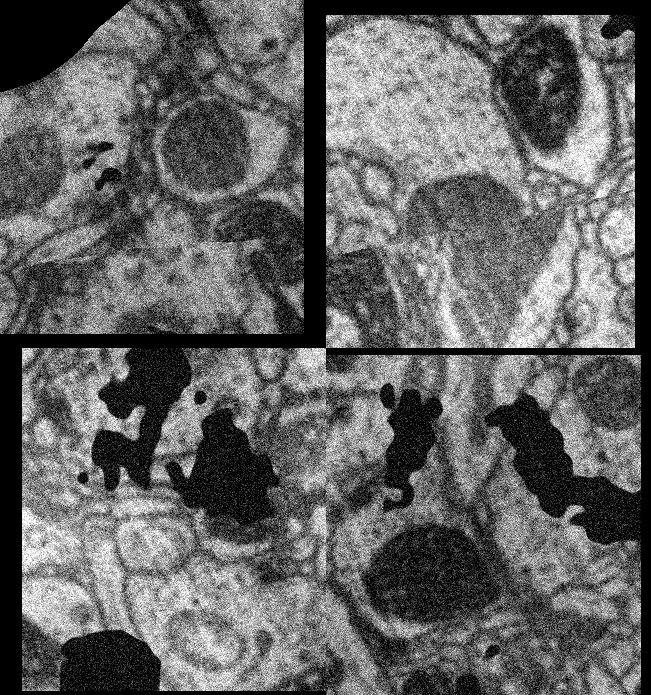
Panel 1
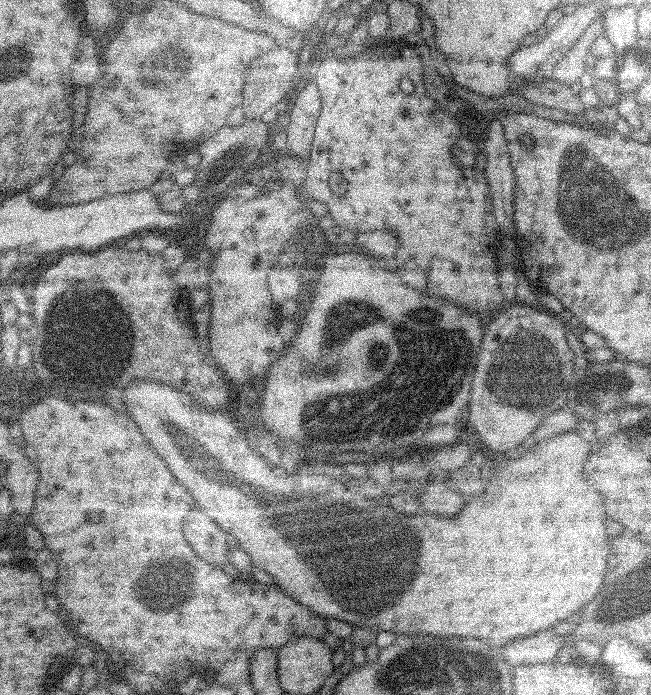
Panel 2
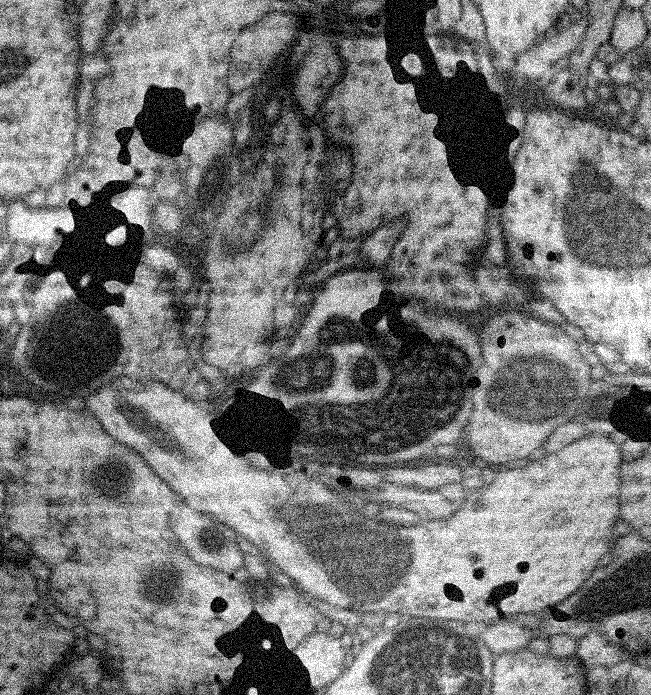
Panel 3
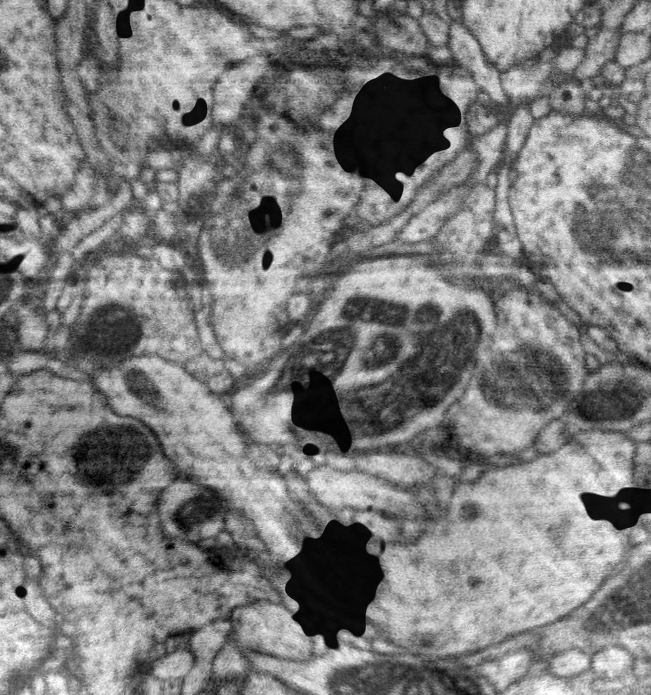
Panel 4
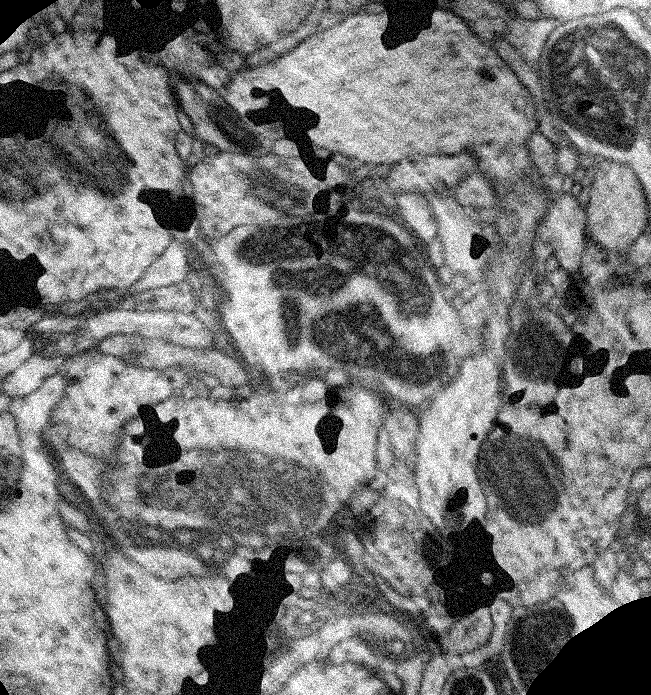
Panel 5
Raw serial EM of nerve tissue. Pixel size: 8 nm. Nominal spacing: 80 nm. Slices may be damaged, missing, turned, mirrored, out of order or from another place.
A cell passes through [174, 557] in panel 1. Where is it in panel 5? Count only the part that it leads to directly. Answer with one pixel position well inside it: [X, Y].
[164, 561]

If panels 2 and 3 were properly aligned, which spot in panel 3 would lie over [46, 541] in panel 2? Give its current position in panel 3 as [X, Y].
[27, 539]

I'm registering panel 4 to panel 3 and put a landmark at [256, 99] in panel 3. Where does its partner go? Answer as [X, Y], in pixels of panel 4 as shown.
[242, 128]

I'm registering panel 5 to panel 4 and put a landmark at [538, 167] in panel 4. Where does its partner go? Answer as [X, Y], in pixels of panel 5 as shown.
[79, 272]

